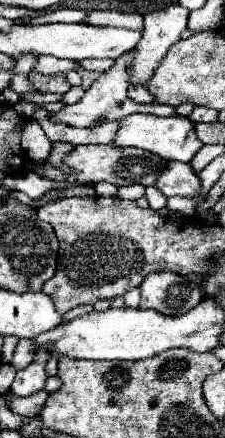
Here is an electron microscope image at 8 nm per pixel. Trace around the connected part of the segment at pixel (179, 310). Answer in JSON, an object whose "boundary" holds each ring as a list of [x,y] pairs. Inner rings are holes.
{"boundary":[[[172,272],[148,274],[140,284],[140,292],[140,308],[152,308],[166,316],[186,314],[202,300],[202,292],[196,284]]]}

